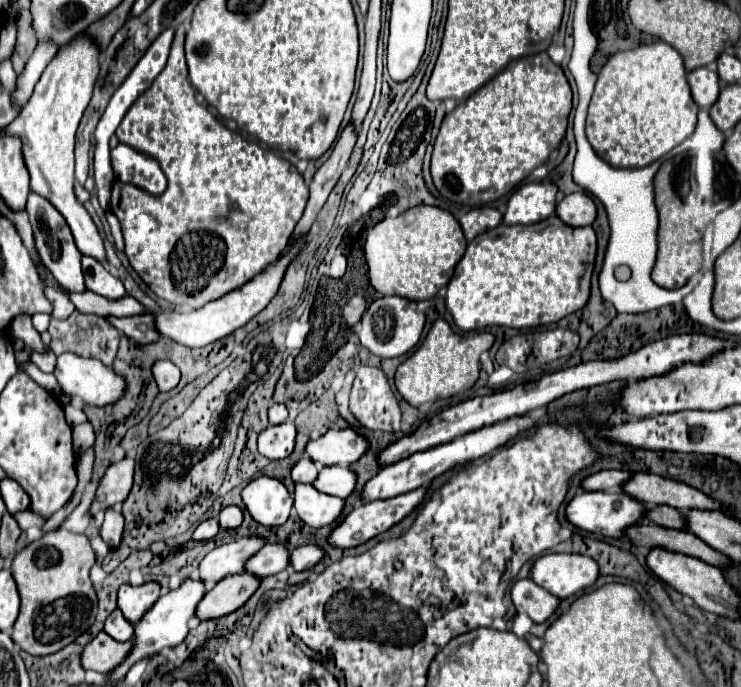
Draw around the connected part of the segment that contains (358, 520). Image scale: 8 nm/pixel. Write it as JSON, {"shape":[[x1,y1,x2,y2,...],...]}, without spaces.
{"shape":[[418,488,414,492,408,492,408,494,400,494,396,498,390,498,390,500,376,500,376,502,368,502,368,504,362,504,358,508,354,508,328,536,328,544,334,546,334,548,354,548,358,544,364,544,366,540,386,532,390,526,394,526,396,522,400,522,406,514,410,514,424,498,424,488]]}

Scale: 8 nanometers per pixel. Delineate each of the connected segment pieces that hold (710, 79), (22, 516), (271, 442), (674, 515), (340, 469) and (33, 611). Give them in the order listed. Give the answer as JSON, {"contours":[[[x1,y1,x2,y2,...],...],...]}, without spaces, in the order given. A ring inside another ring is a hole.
{"contours":[[[696,68,688,74,688,84,692,90,692,98,700,108,710,108,720,92,720,80,716,70,712,68]],[[30,509,16,513,14,518,22,531,26,531,31,527,39,527,41,529,44,524,44,519,34,514]],[[292,422,268,426,260,432,258,452,268,460,288,458,294,450,294,438,296,438,296,428]],[[656,506,656,510,648,510,648,522,654,522,664,528,674,530,686,530,684,528,684,514,680,514,676,508,670,506]],[[324,466,318,472,312,486,318,492,346,498,352,494,352,490,356,486,356,474,348,466]],[[54,530,44,534,40,540,26,546,14,556,12,574,18,584,22,598,20,616,14,624,12,640,32,656,48,656,62,650,66,644,84,634,96,620,98,600,94,586,90,582,90,568,96,562,96,554,90,546,90,540,84,534,70,530],[76,596,76,604,74,598],[56,600,68,600,68,612,56,612],[76,606,76,608,74,608]]]}

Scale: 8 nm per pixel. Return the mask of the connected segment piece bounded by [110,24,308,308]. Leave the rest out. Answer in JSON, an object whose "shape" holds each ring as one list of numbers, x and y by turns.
{"shape":[[180,24,164,70,152,86,140,94,136,104,132,104,116,130,120,142,150,154,160,162,168,178,168,188,162,196,150,196,132,184,116,180,110,210,122,224,126,256,148,288,174,306,202,308,210,300,252,280,286,250,306,208,308,186,292,162,262,150,258,144,242,140,196,102,196,92,188,80,184,60,184,34,186,28]]}

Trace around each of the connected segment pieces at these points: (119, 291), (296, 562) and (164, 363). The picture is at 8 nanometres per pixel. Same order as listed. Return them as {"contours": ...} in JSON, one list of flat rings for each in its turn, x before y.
{"contours":[[[82,256,82,268,84,268,84,282,86,282,86,290,100,294,104,298,116,300,116,298,124,298,126,290,122,286,122,282,118,278,114,278,100,262,96,262,94,258]],[[300,546,290,550,290,566,294,572,308,570,322,560,322,550,318,546]],[[160,360,154,364,152,368,152,374,154,374,154,380,160,388,160,392,170,392,178,386,180,382,180,370,176,364,172,364,170,360]]]}

